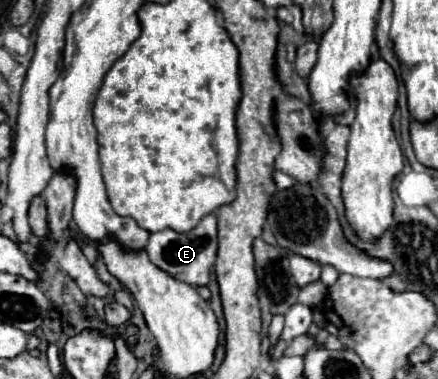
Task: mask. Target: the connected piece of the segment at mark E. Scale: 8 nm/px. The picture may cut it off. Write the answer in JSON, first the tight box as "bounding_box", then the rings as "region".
{"bounding_box":[147,215,217,287],"region":[[[215,215],[203,217],[199,225],[189,233],[177,233],[173,229],[163,229],[153,233],[147,243],[147,255],[153,265],[169,273],[173,279],[183,281],[191,287],[207,285],[217,257],[217,217]]]}

